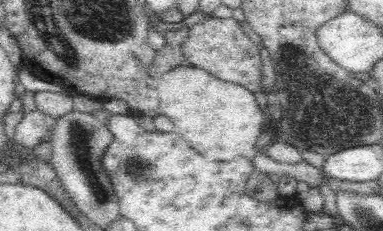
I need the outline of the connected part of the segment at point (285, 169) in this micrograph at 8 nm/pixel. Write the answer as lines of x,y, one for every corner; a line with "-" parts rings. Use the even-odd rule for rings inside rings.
255,151
253,153
253,157
251,157
251,161
253,161
253,167
255,167
255,171
257,173
265,173
265,175
271,175
271,173
275,173
275,175
279,175
279,177
293,177
293,181
295,183
299,183
299,181
307,181
313,189
321,183
321,173
315,169
315,167
311,167
307,161
301,161
301,163
295,163
295,165
281,165
281,163
277,163
277,161
273,161
265,151
263,153
259,153
259,151

